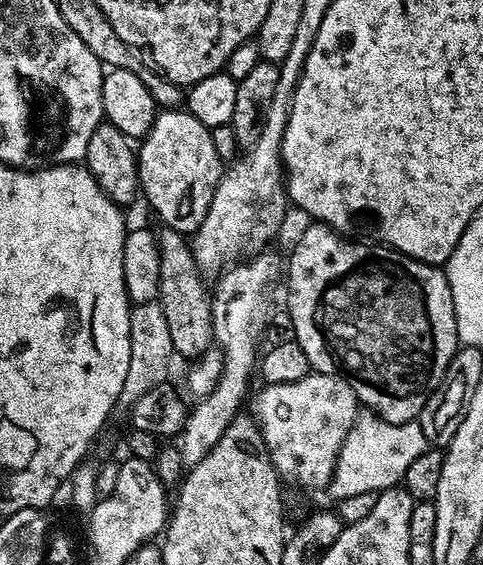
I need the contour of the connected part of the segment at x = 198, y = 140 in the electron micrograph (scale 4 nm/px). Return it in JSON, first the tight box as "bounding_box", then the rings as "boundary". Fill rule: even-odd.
{"bounding_box":[137,108,223,235],"boundary":[[[165,108],[156,115],[141,144],[137,160],[140,193],[168,229],[192,235],[203,224],[223,173],[223,159],[215,148],[211,130],[188,109]]]}

